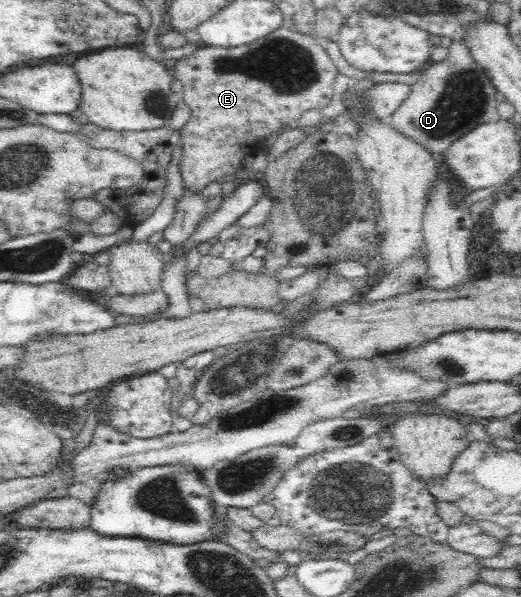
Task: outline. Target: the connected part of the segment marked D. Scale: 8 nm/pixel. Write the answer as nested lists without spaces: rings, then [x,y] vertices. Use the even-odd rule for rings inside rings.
[[[452,40],[452,46],[447,49],[449,53],[445,60],[431,61],[423,68],[422,76],[411,85],[410,94],[392,112],[389,122],[393,129],[398,130],[398,133],[402,133],[412,141],[422,145],[424,149],[437,158],[453,142],[456,142],[458,138],[463,137],[476,126],[487,122],[496,122],[500,119],[498,116],[499,100],[496,99],[497,90],[488,73],[472,58],[468,47],[463,42]]]

